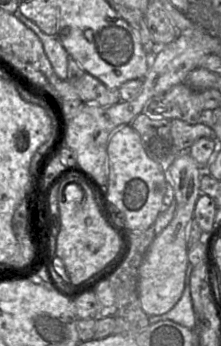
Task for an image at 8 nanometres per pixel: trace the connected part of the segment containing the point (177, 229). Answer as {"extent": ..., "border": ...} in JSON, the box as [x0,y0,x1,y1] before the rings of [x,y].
{"extent":[138,153,203,316],"border":[[[189,153],[178,156],[168,168],[163,168],[167,183],[174,192],[174,217],[158,234],[138,269],[138,296],[142,310],[148,316],[162,315],[170,311],[180,300],[186,287],[186,272],[189,266],[189,233],[192,229],[194,208],[200,195],[200,179],[203,168]]]}

